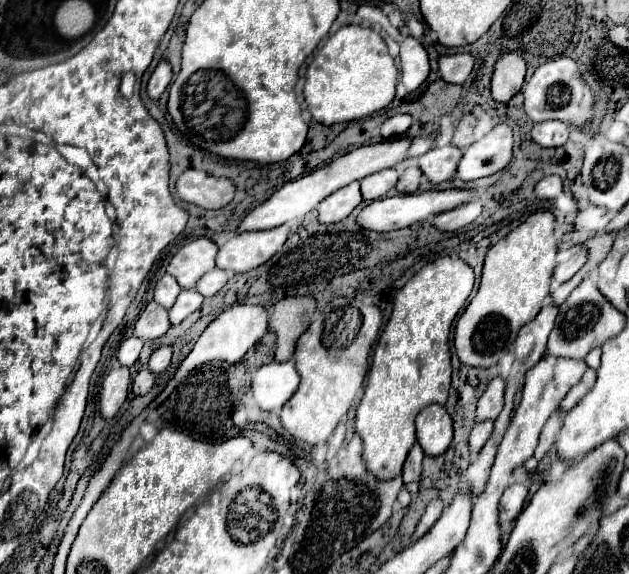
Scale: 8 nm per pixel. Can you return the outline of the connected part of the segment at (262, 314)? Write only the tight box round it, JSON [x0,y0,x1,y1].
[150,305,268,409]

